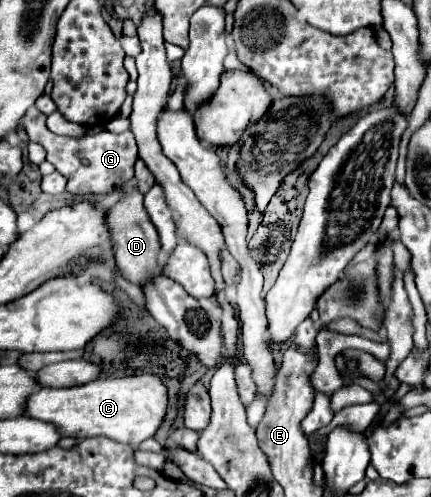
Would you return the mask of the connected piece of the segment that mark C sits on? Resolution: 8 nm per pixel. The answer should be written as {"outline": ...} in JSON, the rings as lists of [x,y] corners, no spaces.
{"outline":[[[126,375],[126,377],[100,377],[86,385],[52,389],[40,387],[26,399],[26,413],[40,421],[52,421],[60,427],[62,437],[86,439],[86,437],[108,437],[126,445],[138,445],[152,437],[162,423],[166,413],[168,395],[166,387],[154,375]]]}

